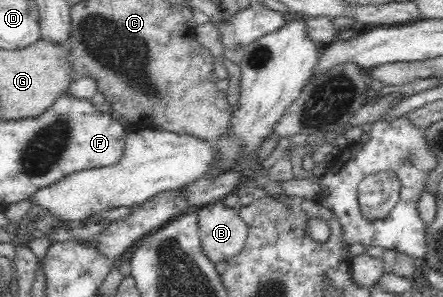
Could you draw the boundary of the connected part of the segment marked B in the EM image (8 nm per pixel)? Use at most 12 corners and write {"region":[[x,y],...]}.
{"region":[[220,201],[201,206],[200,240],[208,260],[242,251],[247,225]]}

